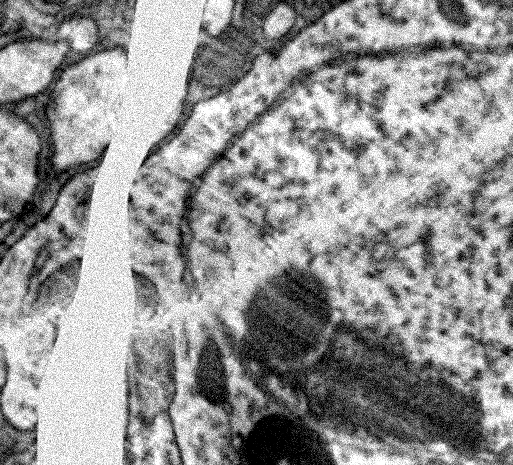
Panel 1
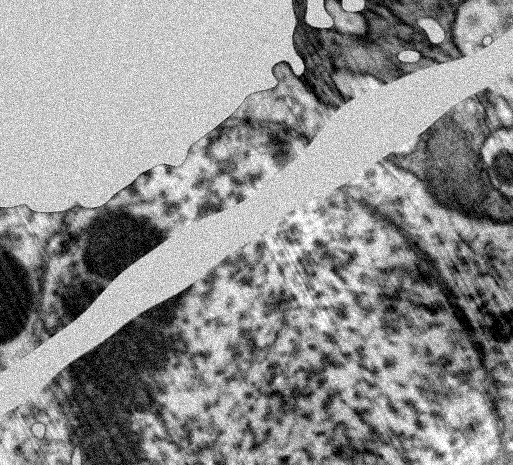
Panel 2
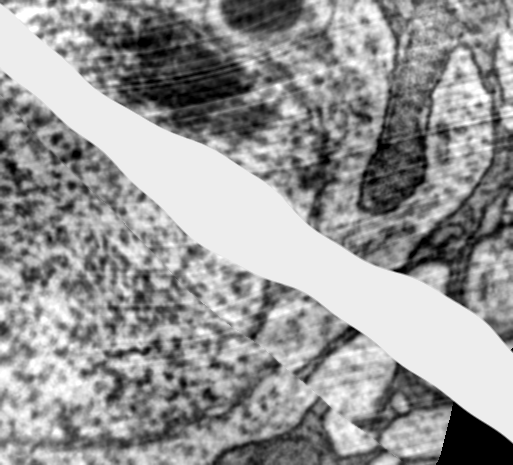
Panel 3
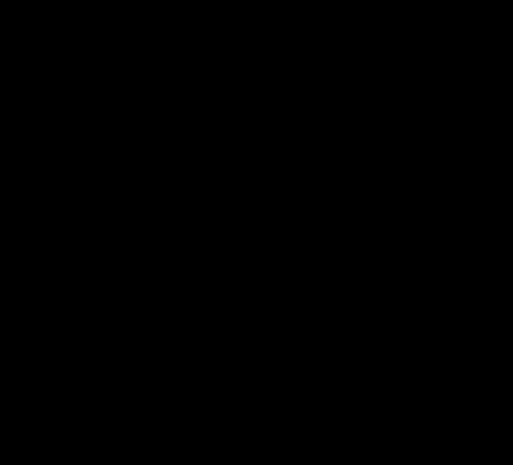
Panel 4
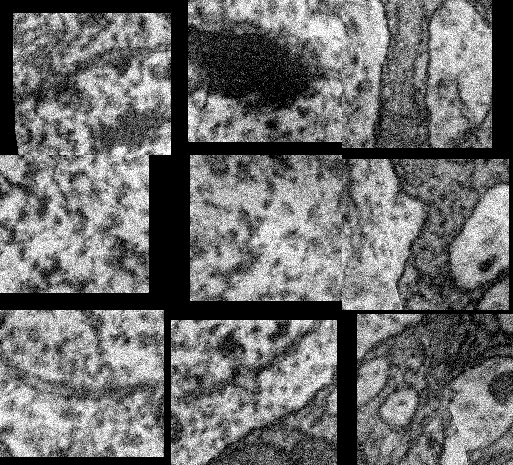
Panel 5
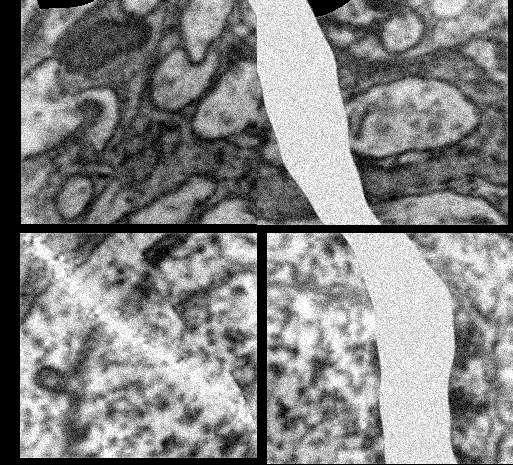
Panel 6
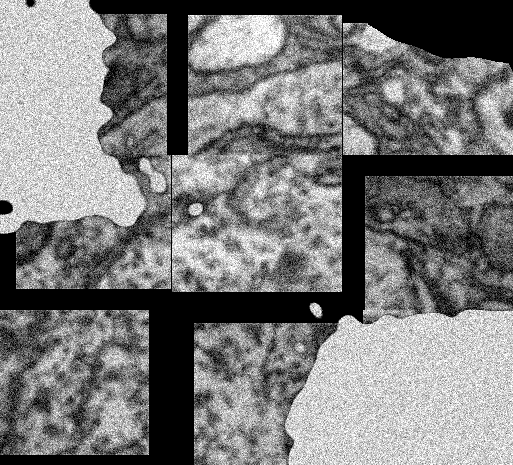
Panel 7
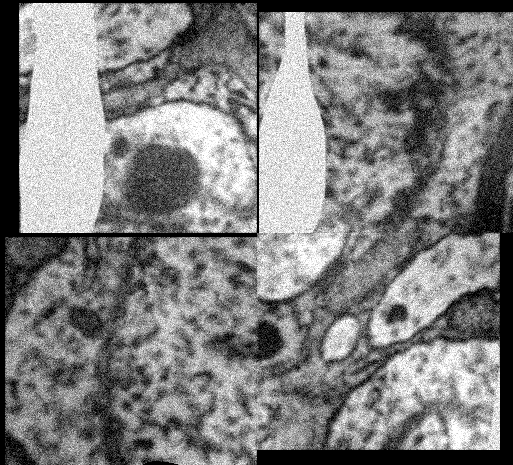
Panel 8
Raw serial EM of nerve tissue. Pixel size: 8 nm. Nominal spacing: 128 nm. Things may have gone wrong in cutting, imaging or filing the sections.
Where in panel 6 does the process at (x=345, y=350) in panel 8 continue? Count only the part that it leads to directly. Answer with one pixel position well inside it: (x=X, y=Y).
(x=75, y=195)

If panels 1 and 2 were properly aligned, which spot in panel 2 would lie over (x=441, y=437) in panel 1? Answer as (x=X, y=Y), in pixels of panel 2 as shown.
(x=88, y=450)

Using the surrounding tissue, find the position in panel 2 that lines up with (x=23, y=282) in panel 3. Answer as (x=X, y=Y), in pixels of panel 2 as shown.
(x=346, y=421)

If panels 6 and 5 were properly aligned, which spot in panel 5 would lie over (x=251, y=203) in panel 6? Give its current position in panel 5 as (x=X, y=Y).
(x=399, y=217)

